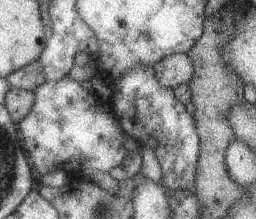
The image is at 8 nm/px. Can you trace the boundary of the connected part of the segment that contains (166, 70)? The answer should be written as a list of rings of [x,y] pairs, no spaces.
[[[187,53],[168,55],[152,65],[152,69],[161,87],[171,90],[179,85],[186,85],[194,75],[192,61]]]

